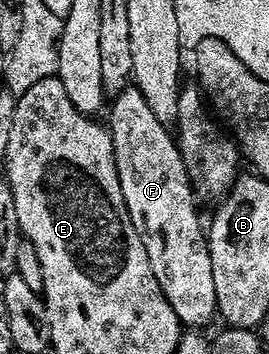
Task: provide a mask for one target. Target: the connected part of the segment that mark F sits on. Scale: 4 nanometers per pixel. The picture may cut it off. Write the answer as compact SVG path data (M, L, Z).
M129 87L125 89L125 91L122 92L121 95L114 97L113 103L115 104L111 108L111 121L109 121L109 127L111 129L111 137L113 138L113 146L115 147L115 157L117 158L117 170L119 171L119 177L121 178L121 190L125 194L125 206L129 206L129 218L133 218L133 226L137 226L137 234L141 234L141 242L145 242L145 254L149 254L149 262L153 266L153 274L157 278L157 282L161 286L161 290L165 294L165 298L169 302L169 306L173 306L173 310L177 314L177 318L179 319L180 325L184 329L187 330L203 330L203 327L206 326L207 323L210 322L211 319L216 319L219 307L217 306L217 285L213 282L213 258L211 257L211 245L209 243L209 236L208 233L205 231L205 224L202 224L201 221L199 221L199 208L197 205L195 205L195 200L197 201L197 193L191 183L191 176L187 172L187 164L183 160L183 154L179 150L179 145L177 143L176 137L174 135L171 136L169 133L168 125L163 124L160 122L160 120L157 118L157 114L153 114L153 109L149 107L149 102L145 102L145 98L141 94L141 90L137 87Z

